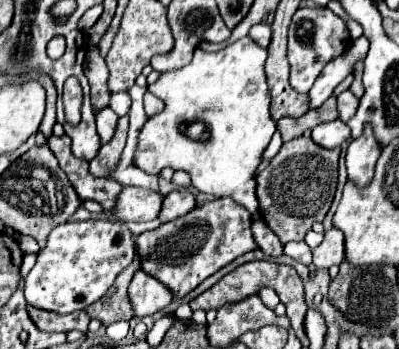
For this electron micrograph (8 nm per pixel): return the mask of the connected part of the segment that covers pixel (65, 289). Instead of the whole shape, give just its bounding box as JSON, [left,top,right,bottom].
[25,209,135,315]

